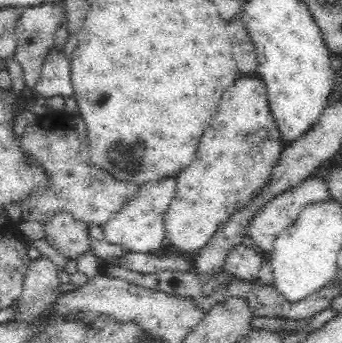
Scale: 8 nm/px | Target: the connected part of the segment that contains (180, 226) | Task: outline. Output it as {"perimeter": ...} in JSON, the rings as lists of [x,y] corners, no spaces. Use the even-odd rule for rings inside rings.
{"perimeter":[[[251,75],[237,79],[223,95],[219,111],[205,129],[193,161],[175,175],[175,197],[163,218],[164,244],[172,254],[186,256],[200,250],[217,226],[265,185],[286,146],[269,108],[264,81]]]}

